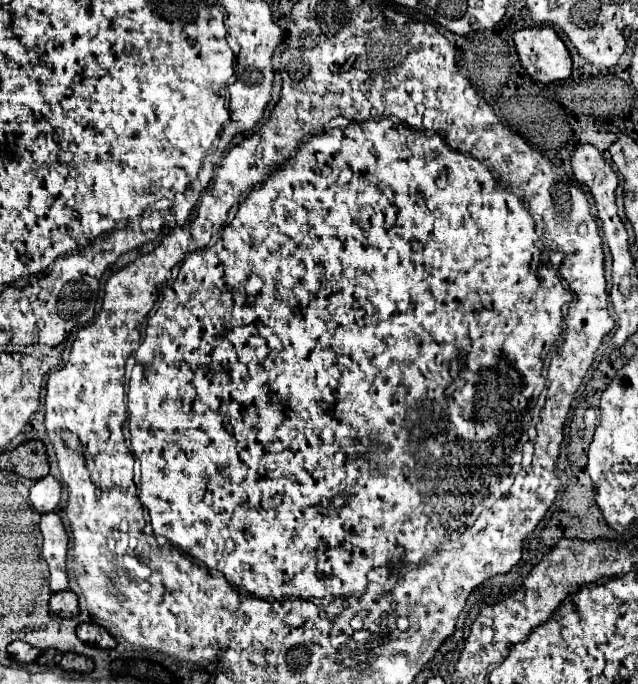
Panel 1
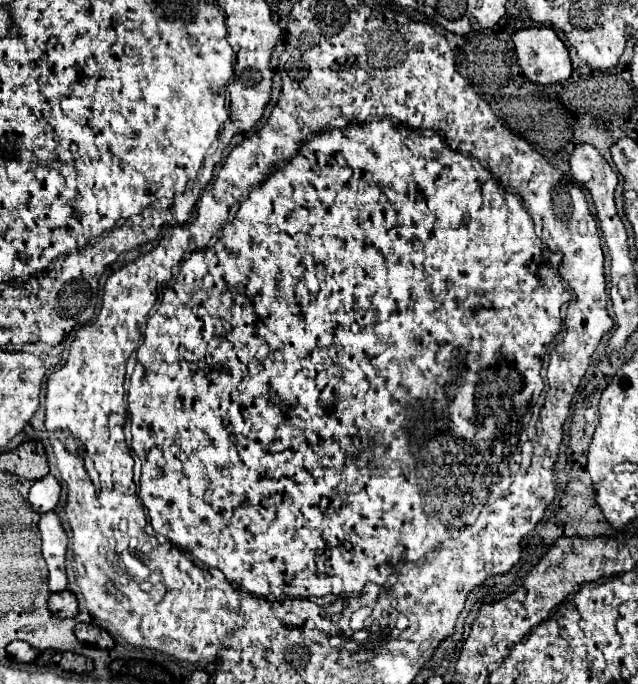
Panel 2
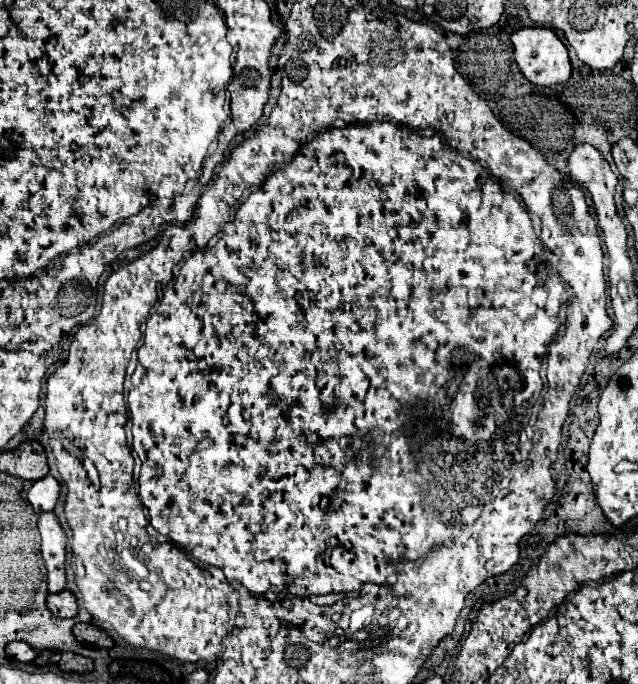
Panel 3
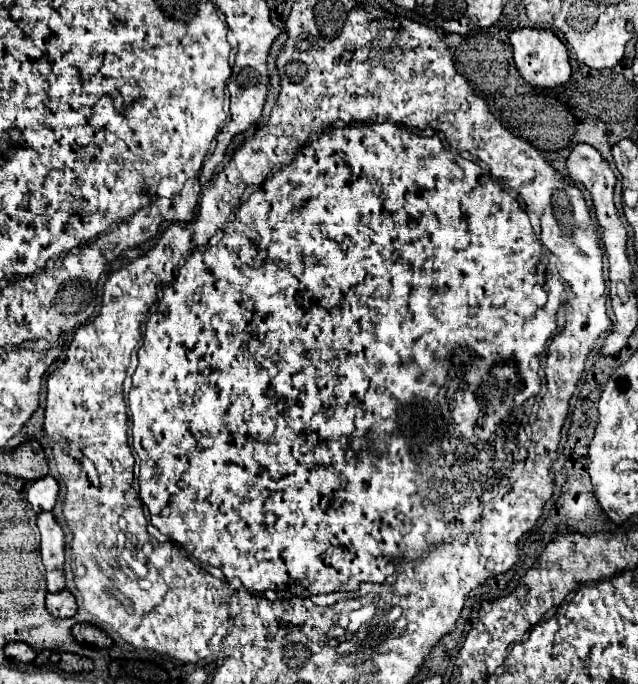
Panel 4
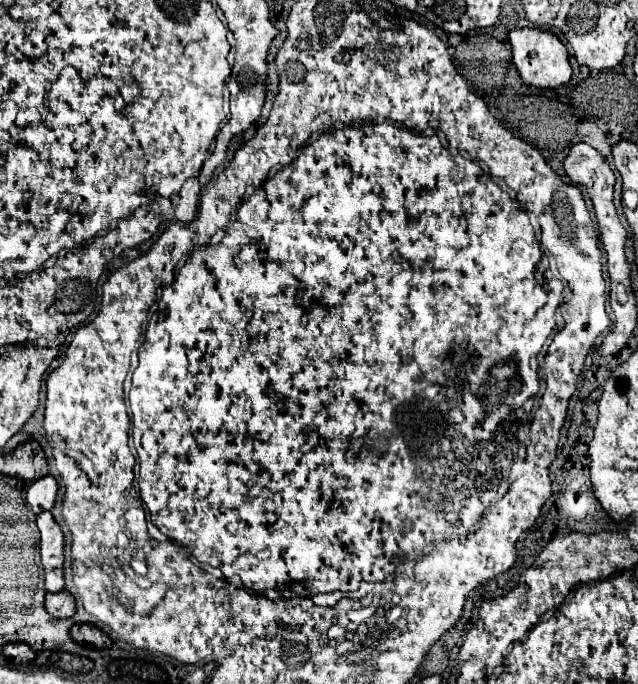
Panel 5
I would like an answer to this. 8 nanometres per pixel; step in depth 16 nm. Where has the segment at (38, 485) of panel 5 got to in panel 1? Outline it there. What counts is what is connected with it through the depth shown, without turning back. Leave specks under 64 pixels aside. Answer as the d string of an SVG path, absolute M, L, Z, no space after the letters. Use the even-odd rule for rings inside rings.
M50 474L36 480L34 486L30 488L30 502L32 502L34 510L40 514L56 510L56 506L60 502L60 490L62 490L60 482Z

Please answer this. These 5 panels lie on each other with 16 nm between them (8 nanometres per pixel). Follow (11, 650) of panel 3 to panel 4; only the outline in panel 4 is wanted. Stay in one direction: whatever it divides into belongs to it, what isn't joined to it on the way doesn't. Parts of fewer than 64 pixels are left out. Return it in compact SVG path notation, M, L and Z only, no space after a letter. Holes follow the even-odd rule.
M12 642L12 644L6 644L4 648L4 654L8 660L12 662L32 662L36 658L36 652L24 644L24 642Z

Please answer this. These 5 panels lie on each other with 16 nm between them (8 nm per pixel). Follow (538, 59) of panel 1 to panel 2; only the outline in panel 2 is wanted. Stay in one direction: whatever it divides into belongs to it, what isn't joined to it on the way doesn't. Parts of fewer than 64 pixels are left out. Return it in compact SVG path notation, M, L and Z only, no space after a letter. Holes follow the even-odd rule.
M524 28L512 36L516 60L524 76L534 84L566 82L572 74L572 64L566 46L552 28Z

